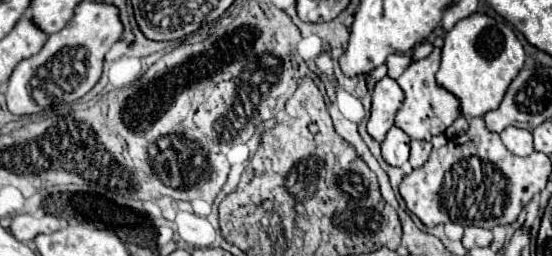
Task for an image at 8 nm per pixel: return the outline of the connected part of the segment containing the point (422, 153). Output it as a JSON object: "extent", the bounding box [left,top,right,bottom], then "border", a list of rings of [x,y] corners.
{"extent":[410,140,432,168],"border":[[[412,140],[412,152],[410,152],[410,166],[412,168],[420,168],[424,166],[424,162],[428,160],[432,150],[430,142],[422,142],[422,140]]]}

